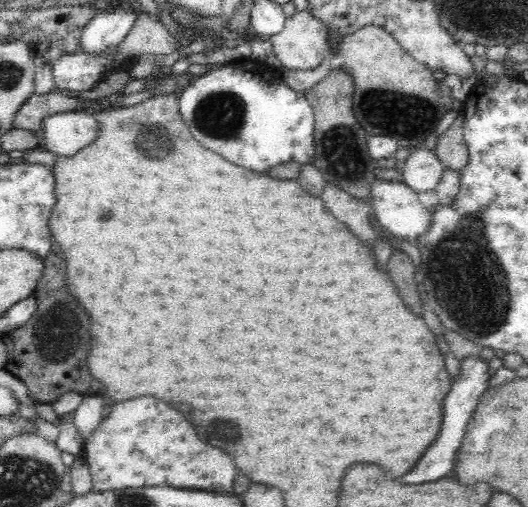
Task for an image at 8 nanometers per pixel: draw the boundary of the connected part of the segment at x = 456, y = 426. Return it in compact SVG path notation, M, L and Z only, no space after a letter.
M466 358L460 361L460 376L458 380L452 384L448 396L444 398L442 404L442 426L440 426L440 434L434 440L434 444L428 446L428 450L422 454L422 458L416 462L416 466L402 478L404 484L422 484L422 482L434 482L444 478L452 466L454 466L454 458L456 458L456 450L460 446L460 440L466 432L467 422L472 416L474 407L477 405L478 399L482 393L488 390L486 381L490 375L487 369L487 361L481 358Z

